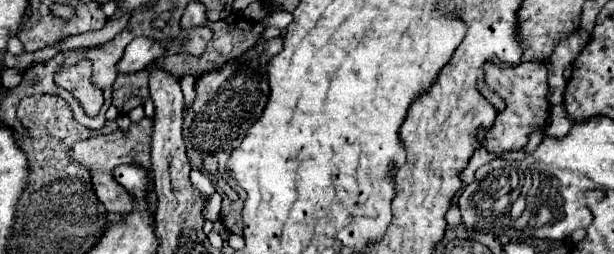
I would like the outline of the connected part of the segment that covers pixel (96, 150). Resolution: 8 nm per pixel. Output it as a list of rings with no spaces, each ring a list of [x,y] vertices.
[[[144,116],[140,122],[130,124],[128,132],[124,130],[116,130],[108,136],[96,136],[96,138],[88,138],[84,142],[78,142],[72,146],[72,156],[74,160],[78,160],[80,164],[88,166],[92,172],[92,184],[94,190],[98,194],[98,198],[104,202],[108,212],[120,212],[120,214],[130,214],[136,208],[136,198],[134,194],[130,194],[128,190],[124,190],[124,186],[120,186],[114,180],[112,170],[120,164],[136,164],[140,168],[144,168],[146,172],[152,170],[150,164],[150,150],[152,150],[152,130],[154,130],[154,118]]]

